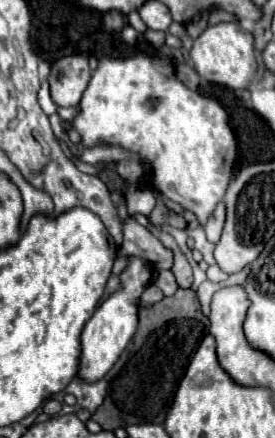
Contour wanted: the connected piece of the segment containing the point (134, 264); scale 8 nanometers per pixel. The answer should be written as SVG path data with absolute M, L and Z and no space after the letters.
M129 257L127 267L121 273L121 285L115 293L111 293L93 313L93 317L87 321L83 333L81 333L81 365L79 365L79 377L85 381L99 381L119 359L119 355L123 353L123 349L127 347L127 343L131 341L131 337L137 331L137 323L139 323L139 307L137 307L137 299L141 297L141 293L147 289L147 285L151 283L153 277L153 265L147 259L141 257Z

